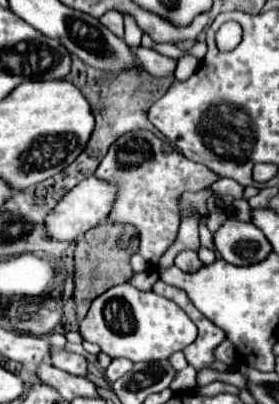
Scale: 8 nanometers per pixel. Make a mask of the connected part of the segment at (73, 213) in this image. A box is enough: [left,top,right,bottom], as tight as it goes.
[45,176,117,240]

